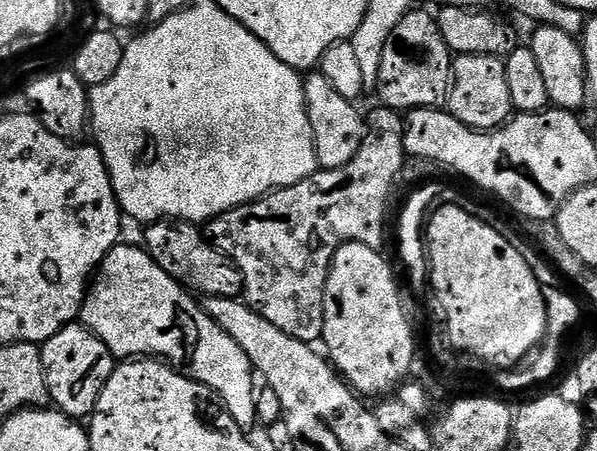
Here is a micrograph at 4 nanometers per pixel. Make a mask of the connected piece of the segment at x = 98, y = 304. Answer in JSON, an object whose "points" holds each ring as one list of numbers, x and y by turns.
{"points":[[127,241,120,242,119,246,114,247,99,264,94,276,93,282,90,284,89,290,83,300,81,308,81,323,82,326,89,328,97,338,104,343,111,351,111,354,123,361,131,361,136,357,154,357,159,361,166,361,170,366,174,367,180,375,187,376,188,379,195,380,196,383,202,385,208,392,216,391,219,394,221,402,227,406,227,411,231,414,231,419,236,428,240,432,250,432,251,426,256,426,255,403,257,394,257,380,256,372,251,366,249,357,245,353,245,349,241,349,241,345,237,345,237,341,233,341,233,337,229,337,229,333,225,333,225,329,221,329,221,325,217,325,210,317,207,316,206,311,203,310,200,300,196,298,192,292,187,288,182,287,173,277,169,277,169,273,165,273,165,269,161,269,161,265,157,265,157,261,153,261,153,257,142,246,130,247]]}

